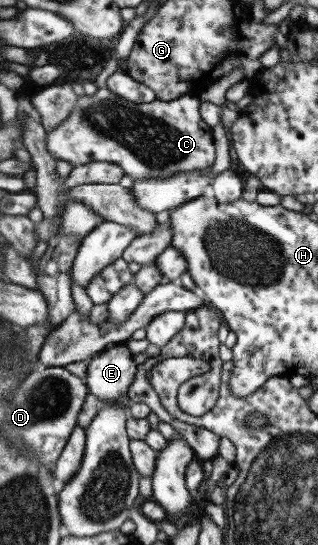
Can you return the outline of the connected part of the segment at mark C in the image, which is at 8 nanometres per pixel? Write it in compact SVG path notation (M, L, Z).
M106 86L99 88L92 96L79 97L69 117L46 134L46 144L49 153L58 159L68 161L74 167L92 161L106 161L120 165L124 173L133 180L165 179L182 171L207 169L216 160L216 149L213 128L200 116L201 104L199 97L190 93L173 101L156 99L146 104L138 104L119 97Z

